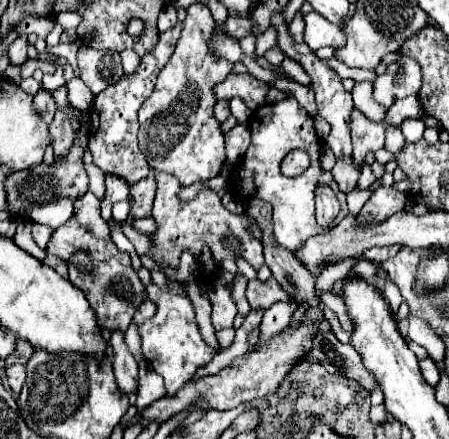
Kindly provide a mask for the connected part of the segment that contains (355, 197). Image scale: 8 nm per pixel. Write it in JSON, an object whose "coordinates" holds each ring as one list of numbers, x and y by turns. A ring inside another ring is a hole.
{"coordinates":[[377,179,376,182,366,190,361,190,357,187,349,192,349,194,346,195,348,212,353,216,357,216,372,193,379,187,381,187,381,179]]}

